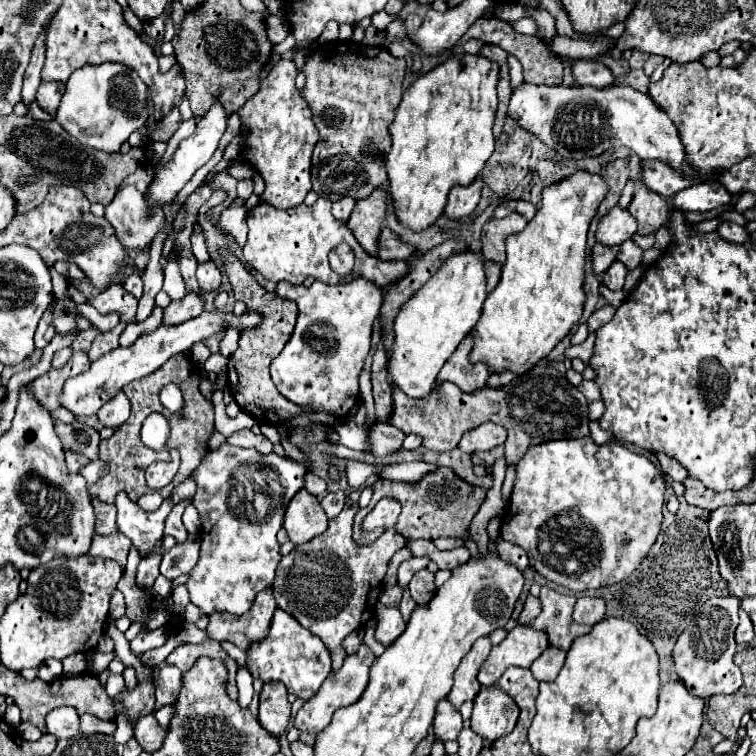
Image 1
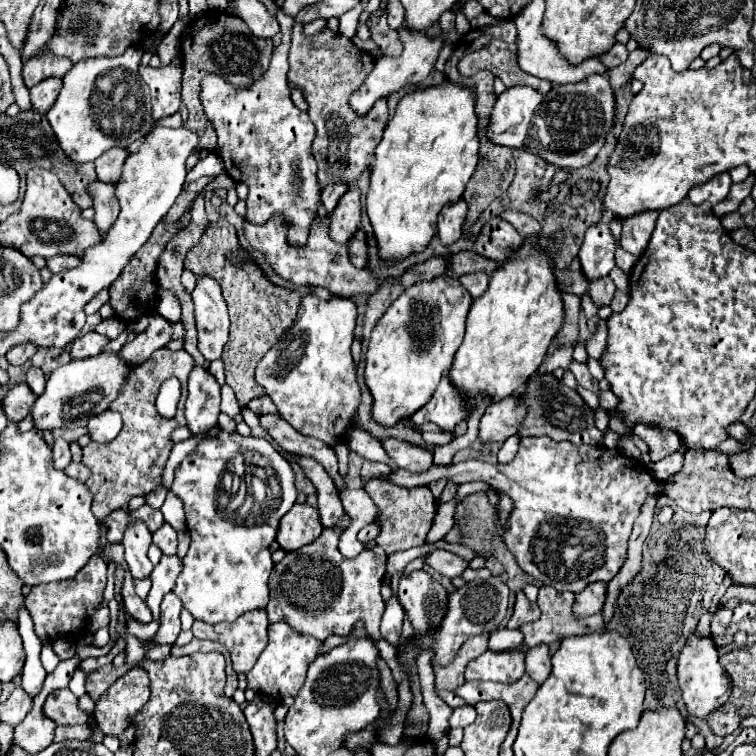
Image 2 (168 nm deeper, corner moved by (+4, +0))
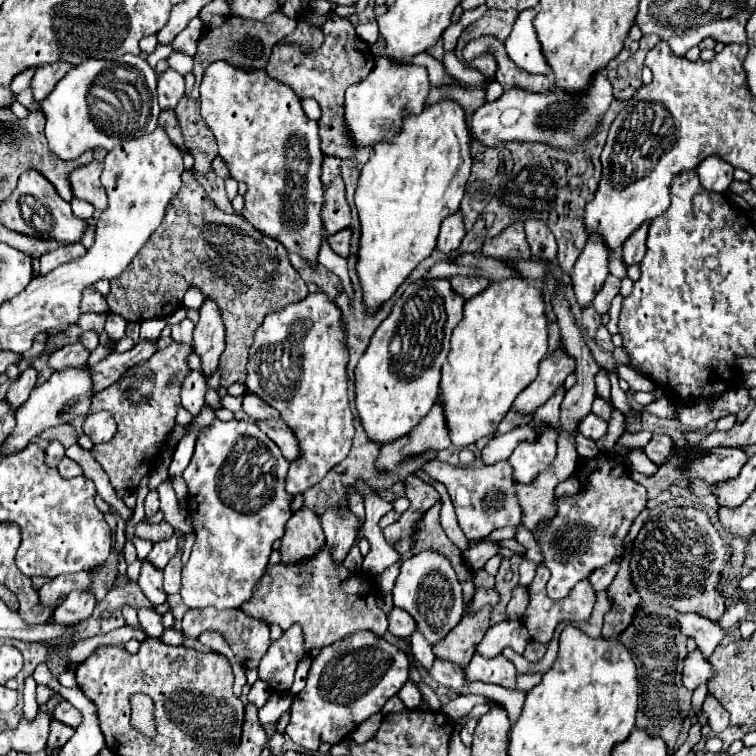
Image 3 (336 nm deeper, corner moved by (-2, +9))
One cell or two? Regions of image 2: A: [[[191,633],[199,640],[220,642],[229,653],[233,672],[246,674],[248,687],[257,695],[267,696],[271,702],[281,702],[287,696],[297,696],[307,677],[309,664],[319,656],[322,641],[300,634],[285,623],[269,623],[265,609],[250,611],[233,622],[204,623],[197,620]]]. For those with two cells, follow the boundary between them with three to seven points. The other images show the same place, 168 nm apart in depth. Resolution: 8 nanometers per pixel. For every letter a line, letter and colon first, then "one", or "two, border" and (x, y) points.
A: two, border (269, 623), (265, 648), (259, 654), (247, 674)

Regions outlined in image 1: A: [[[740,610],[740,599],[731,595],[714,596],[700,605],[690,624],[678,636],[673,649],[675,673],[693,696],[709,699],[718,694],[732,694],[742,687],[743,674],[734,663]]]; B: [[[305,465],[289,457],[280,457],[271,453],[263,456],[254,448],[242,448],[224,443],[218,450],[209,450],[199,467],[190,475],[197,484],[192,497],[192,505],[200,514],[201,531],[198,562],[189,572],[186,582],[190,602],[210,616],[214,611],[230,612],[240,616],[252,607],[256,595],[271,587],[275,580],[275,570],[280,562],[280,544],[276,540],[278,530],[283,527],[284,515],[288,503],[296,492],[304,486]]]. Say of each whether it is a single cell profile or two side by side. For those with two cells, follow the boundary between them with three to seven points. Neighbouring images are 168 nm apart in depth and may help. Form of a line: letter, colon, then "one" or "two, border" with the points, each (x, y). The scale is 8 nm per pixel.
A: one
B: one

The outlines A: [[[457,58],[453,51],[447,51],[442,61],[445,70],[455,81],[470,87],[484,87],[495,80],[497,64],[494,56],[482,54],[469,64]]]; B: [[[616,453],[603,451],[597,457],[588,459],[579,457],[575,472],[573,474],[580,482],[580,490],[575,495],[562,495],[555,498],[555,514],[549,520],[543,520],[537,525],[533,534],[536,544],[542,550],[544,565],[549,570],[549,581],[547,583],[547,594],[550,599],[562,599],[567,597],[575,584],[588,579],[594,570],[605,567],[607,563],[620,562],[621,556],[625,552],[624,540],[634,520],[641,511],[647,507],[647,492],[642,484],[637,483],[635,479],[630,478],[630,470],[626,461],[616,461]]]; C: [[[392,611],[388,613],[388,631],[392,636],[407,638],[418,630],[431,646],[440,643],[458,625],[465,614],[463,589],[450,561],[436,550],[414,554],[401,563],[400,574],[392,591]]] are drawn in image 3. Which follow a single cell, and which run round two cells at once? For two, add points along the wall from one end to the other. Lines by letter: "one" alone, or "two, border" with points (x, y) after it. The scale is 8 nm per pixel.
A: two, border (468, 65), (476, 68), (488, 78), (494, 78)
B: one
C: two, border (394, 606), (404, 609), (413, 619), (417, 629)

